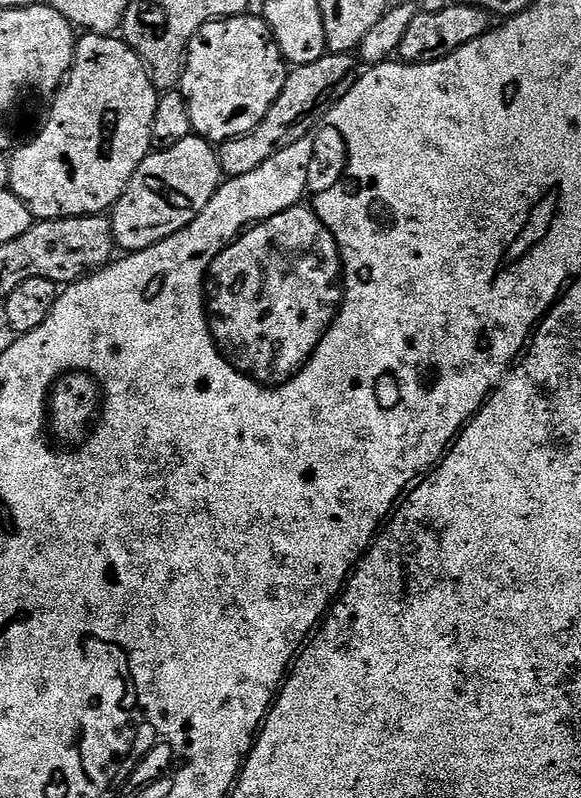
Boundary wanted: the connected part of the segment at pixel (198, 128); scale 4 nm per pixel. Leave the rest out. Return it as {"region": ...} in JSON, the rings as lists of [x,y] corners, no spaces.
{"region":[[[252,14],[228,16],[225,20],[212,20],[203,24],[188,42],[186,55],[182,60],[182,71],[178,91],[188,111],[192,132],[209,142],[235,140],[244,136],[266,118],[272,103],[278,98],[282,83],[281,57],[266,31],[265,25]]]}

